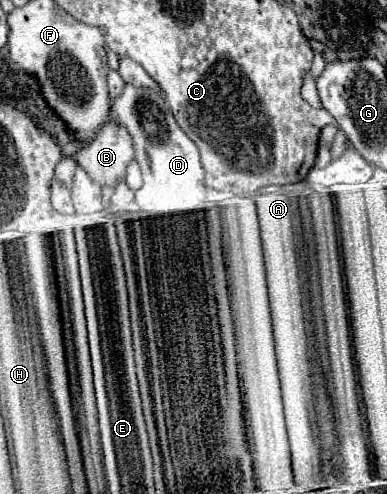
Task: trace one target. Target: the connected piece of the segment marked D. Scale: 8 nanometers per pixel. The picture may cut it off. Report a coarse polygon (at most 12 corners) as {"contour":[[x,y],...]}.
{"contour":[[125,85],[111,117],[135,145],[141,211],[199,211],[197,145],[159,89]]}

